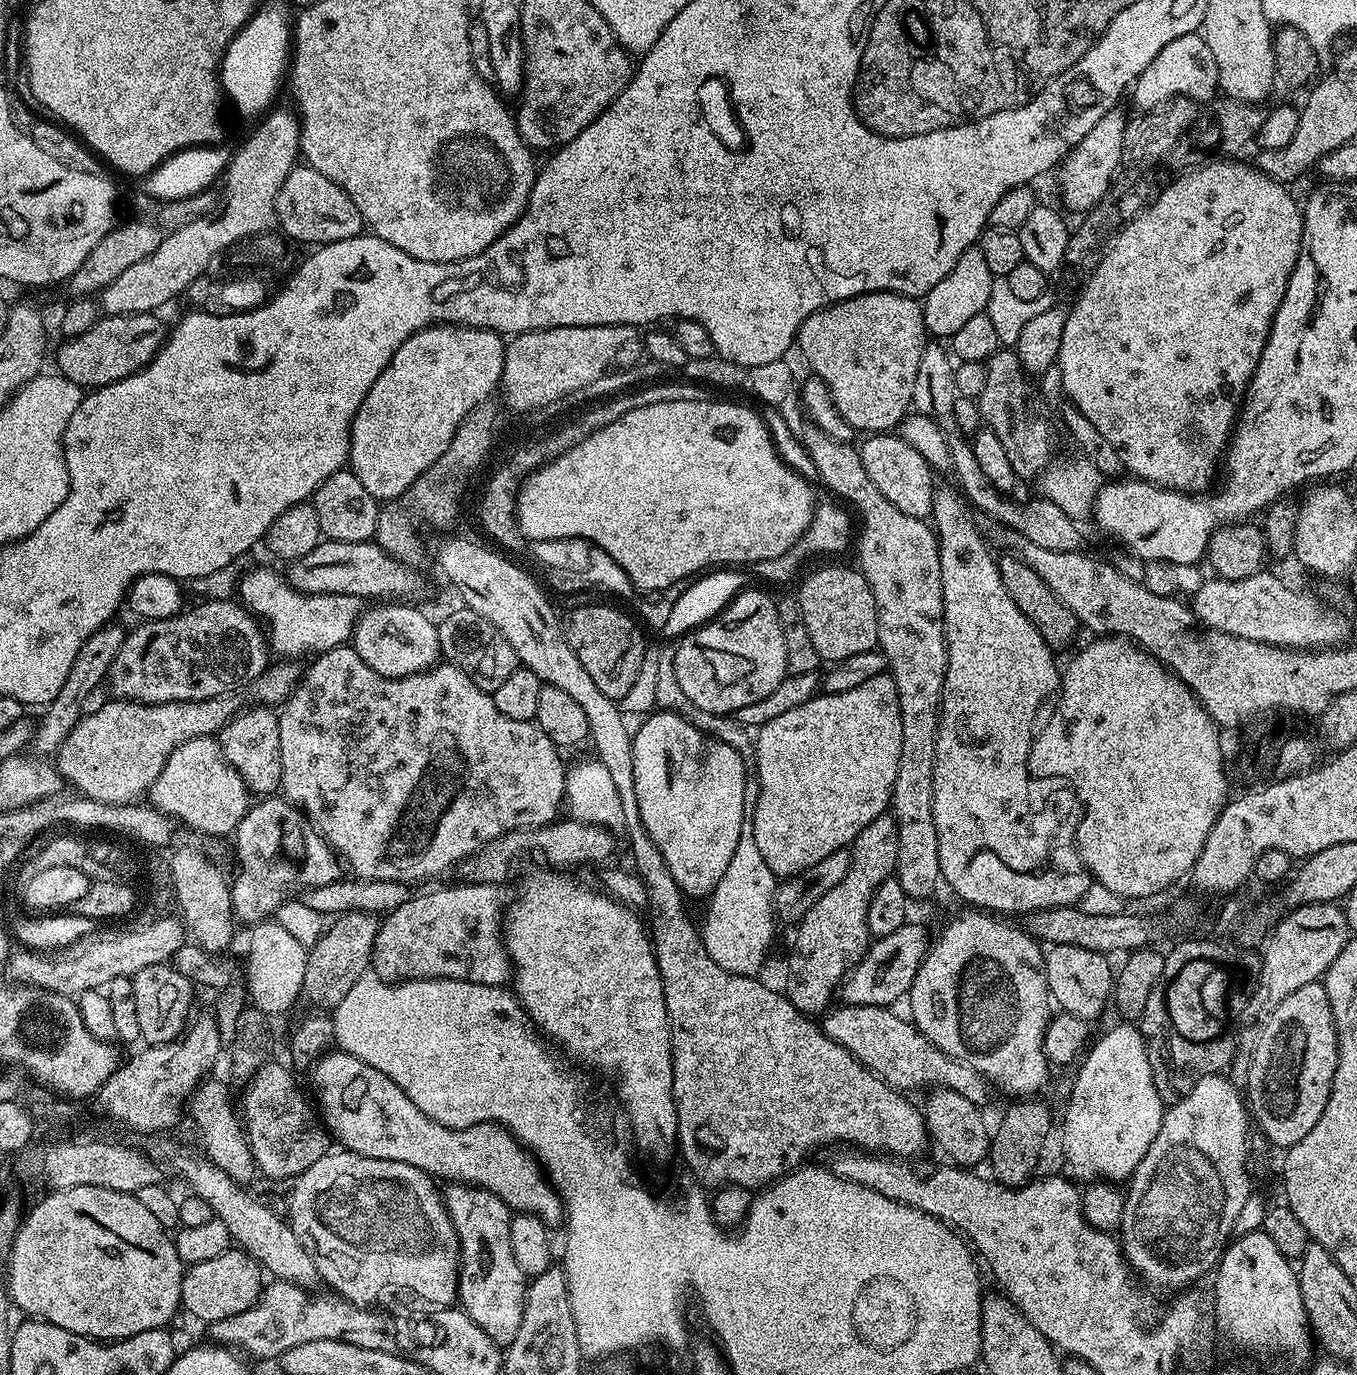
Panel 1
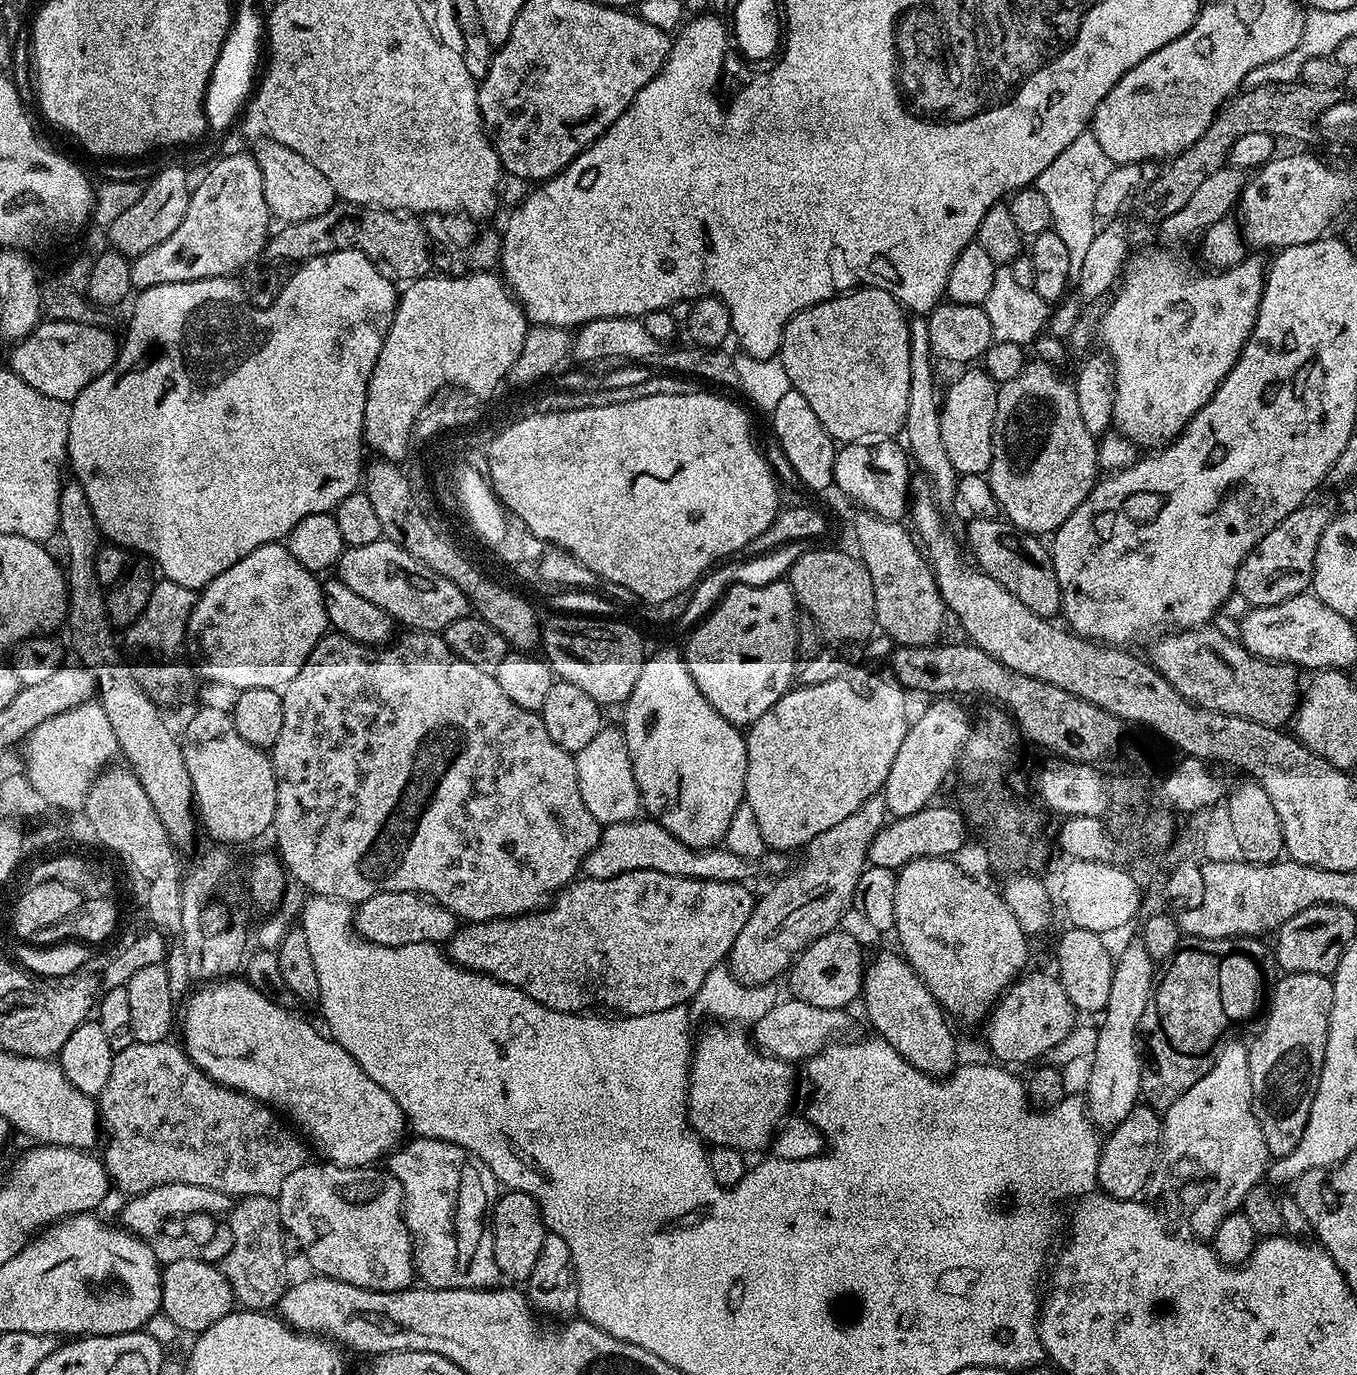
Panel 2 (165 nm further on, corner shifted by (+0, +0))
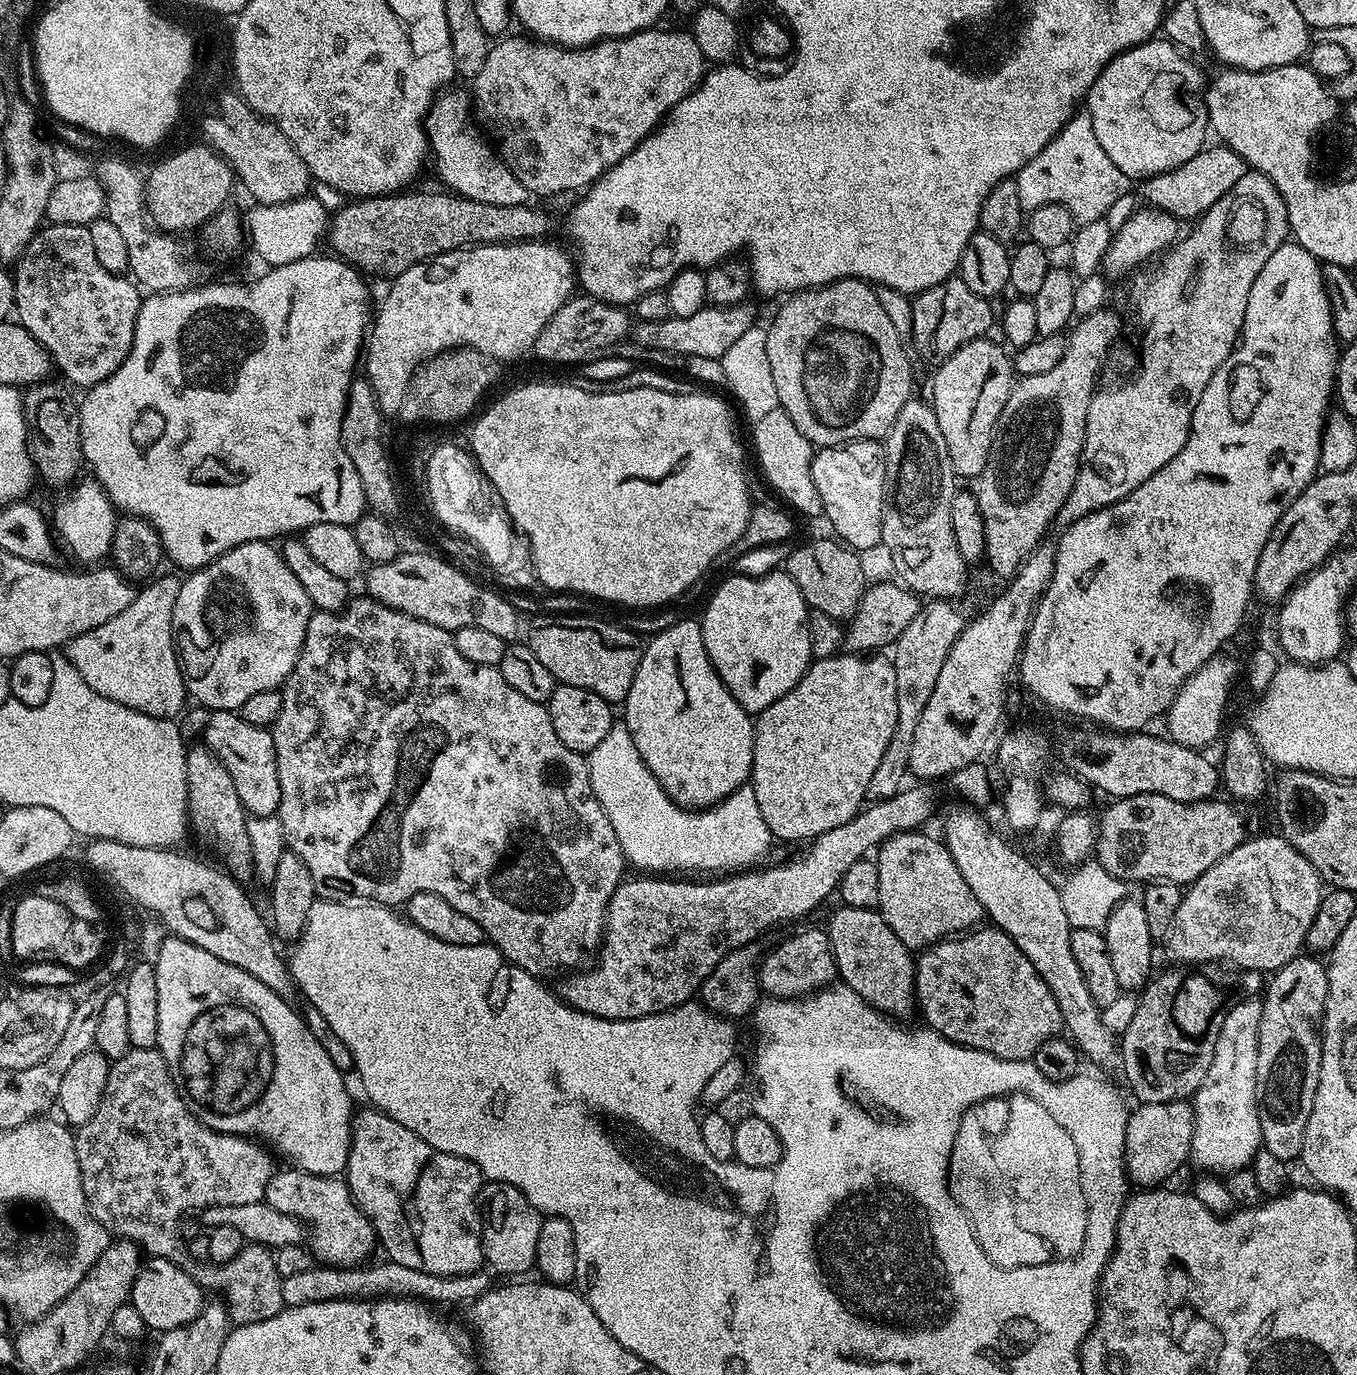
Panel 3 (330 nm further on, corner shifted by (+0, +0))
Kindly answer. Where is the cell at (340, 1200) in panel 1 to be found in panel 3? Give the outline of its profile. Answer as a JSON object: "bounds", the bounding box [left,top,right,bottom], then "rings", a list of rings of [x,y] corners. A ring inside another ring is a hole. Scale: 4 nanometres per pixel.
{"bounds":[264,1166,378,1265],"rings":[[[288,1166],[285,1172],[273,1171],[266,1186],[264,1200],[274,1206],[274,1210],[282,1210],[282,1214],[290,1214],[304,1225],[310,1240],[312,1236],[312,1254],[325,1265],[363,1265],[368,1260],[366,1258],[371,1254],[372,1247],[377,1247],[378,1241],[372,1223],[357,1206],[352,1191],[343,1179],[301,1172],[295,1166]]]}

